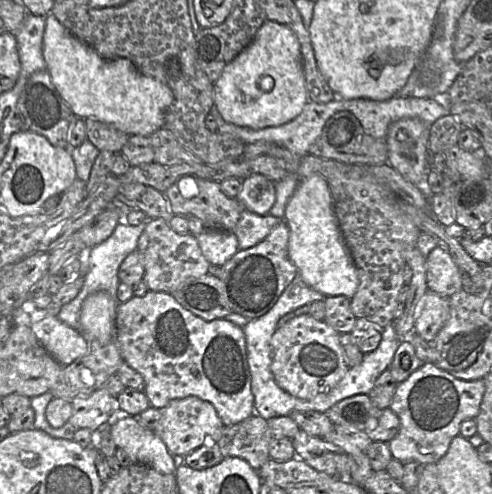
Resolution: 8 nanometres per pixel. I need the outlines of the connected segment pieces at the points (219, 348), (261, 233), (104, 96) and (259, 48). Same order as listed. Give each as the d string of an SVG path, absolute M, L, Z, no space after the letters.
M149 290L142 297L133 296L127 302L117 304L114 342L117 345L123 360L143 376L145 381L144 393L146 394L151 407L162 409L174 399L196 396L202 400L208 401L214 406L225 426L239 423L254 413L254 396L251 391L251 375L247 361L246 337L243 328L227 319L206 321L181 306L170 293Z
M245 209L233 229L233 233L238 239L239 249L248 249L257 245L283 221L284 218L276 218L269 214L258 215Z
M52 13L46 17L42 50L52 83L77 117L96 119L128 135L150 136L164 127L168 110L174 102L173 91L161 81L143 74L129 59L103 58L91 46L67 30Z
M265 22L252 42L226 65L214 82L214 106L229 123L254 130L296 118L308 102L303 58L297 36L287 26Z

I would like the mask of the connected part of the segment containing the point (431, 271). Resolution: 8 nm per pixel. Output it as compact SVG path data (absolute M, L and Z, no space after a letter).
M436 246L426 257L426 283L429 290L449 298L462 289L460 271L451 255Z

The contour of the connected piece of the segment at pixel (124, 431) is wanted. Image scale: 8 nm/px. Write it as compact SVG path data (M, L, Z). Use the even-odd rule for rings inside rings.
M118 414L109 423L109 430L118 448L123 449L131 459L131 463L146 464L163 474L176 472L173 455L168 451L164 441L154 430L141 426L134 416Z

